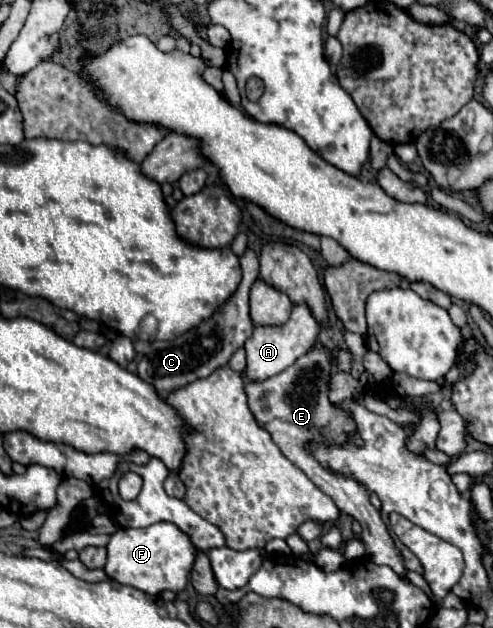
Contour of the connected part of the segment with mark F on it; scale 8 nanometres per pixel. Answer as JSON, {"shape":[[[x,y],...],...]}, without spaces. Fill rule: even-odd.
{"shape":[[[155,523],[145,529],[119,529],[107,543],[105,573],[109,579],[131,585],[147,595],[159,595],[163,591],[181,591],[187,583],[187,575],[193,567],[197,549],[189,537],[173,523]]]}

